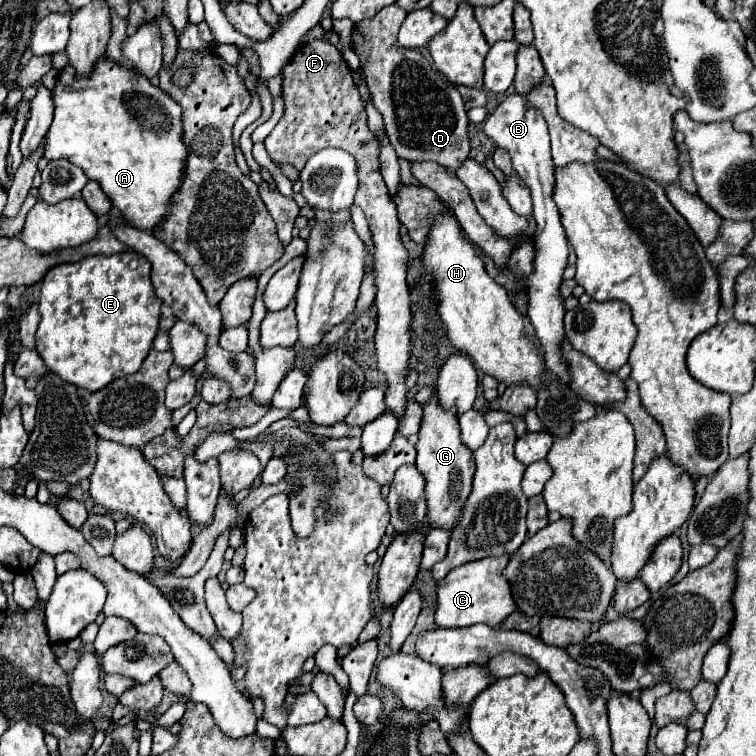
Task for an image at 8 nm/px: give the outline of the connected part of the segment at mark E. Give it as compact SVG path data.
M138 252L88 256L78 262L58 264L50 268L42 280L38 302L38 354L42 356L46 368L58 374L62 380L90 392L100 390L118 378L134 374L152 348L160 320L162 302L154 294L150 270L150 262Z

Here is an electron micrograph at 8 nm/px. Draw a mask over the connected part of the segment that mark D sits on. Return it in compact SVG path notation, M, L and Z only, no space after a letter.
M398 4L382 8L382 12L378 16L354 24L352 36L350 36L350 46L360 58L360 68L364 72L364 78L366 78L366 84L368 84L368 90L372 96L372 104L384 116L386 134L388 134L390 144L394 146L398 158L404 158L410 162L436 160L438 164L442 164L446 168L458 170L470 154L468 130L466 130L468 116L466 116L462 96L450 80L446 80L440 72L436 72L430 66L430 62L420 54L420 50L408 50L398 44L396 36L398 36L398 30L400 30L400 24L404 22L404 18L406 18L406 10L402 10Z

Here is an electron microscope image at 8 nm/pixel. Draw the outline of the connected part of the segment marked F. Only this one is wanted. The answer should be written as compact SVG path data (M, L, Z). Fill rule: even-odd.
M326 38L306 40L282 70L282 98L284 116L278 120L274 130L264 140L268 154L278 164L292 164L302 170L312 154L322 148L342 148L356 158L358 164L358 192L354 204L366 214L374 246L376 246L376 308L378 308L378 330L376 330L376 356L378 368L388 378L386 406L398 418L406 404L404 378L408 374L408 348L410 348L410 291L406 284L406 262L408 252L398 234L398 212L396 204L388 194L388 188L380 174L380 142L366 124L366 112L354 86L352 72L344 62L336 46Z

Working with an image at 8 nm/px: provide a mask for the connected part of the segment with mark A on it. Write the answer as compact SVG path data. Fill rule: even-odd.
M102 56L94 70L88 76L76 76L72 66L64 66L58 72L56 86L52 90L54 100L54 120L46 132L44 156L48 160L66 158L76 166L86 170L90 180L96 180L106 196L114 202L114 208L120 210L122 218L134 228L150 230L162 214L166 214L166 206L170 206L170 196L182 184L182 170L186 158L186 146L182 142L182 108L174 104L174 100L152 86L150 80L136 70L124 68L106 56Z

